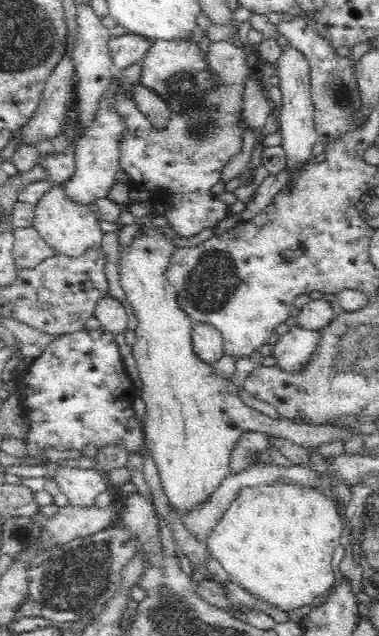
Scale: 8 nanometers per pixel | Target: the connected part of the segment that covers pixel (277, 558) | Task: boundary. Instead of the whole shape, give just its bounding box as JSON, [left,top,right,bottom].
[207,483,343,614]

